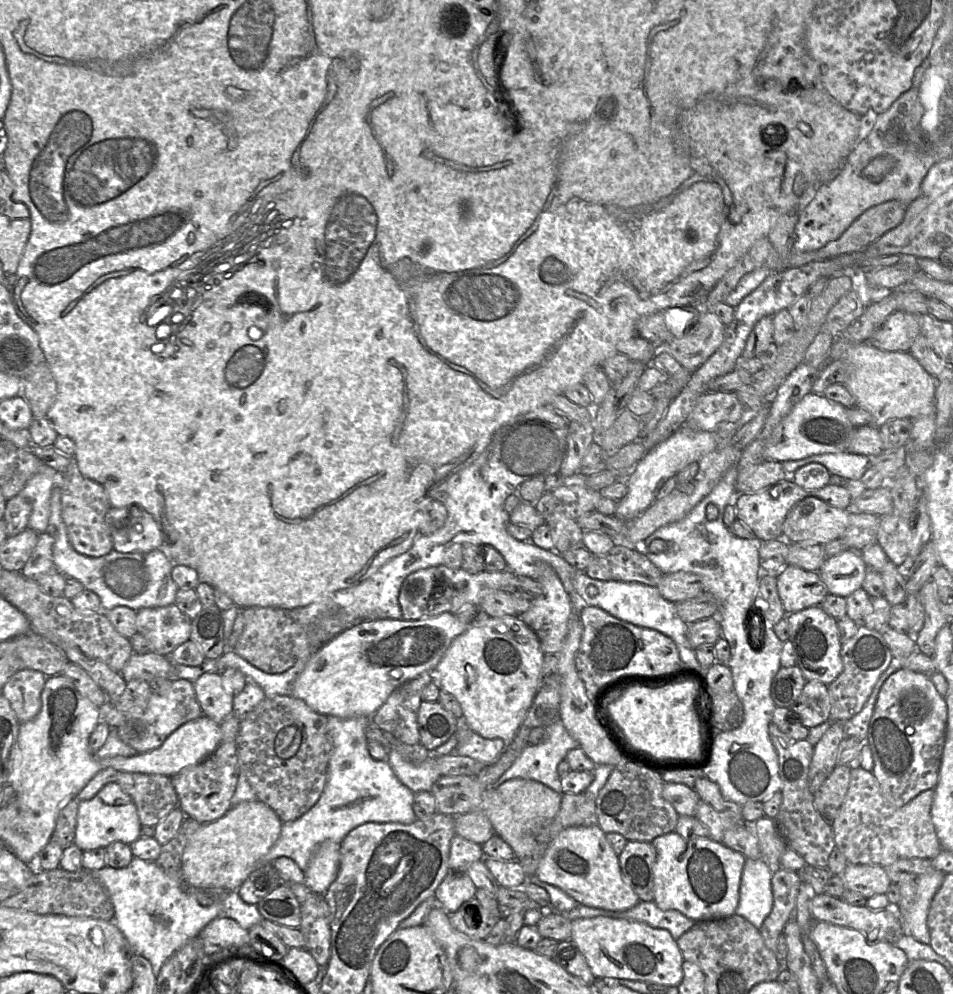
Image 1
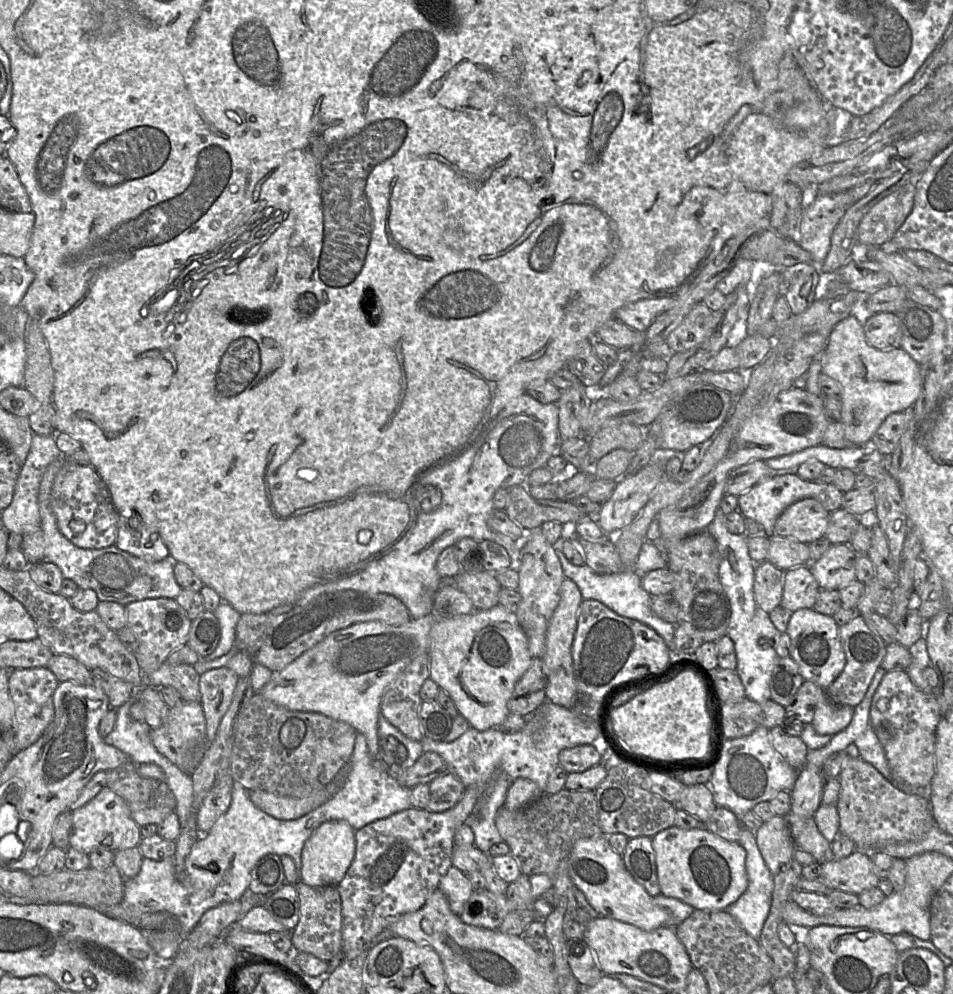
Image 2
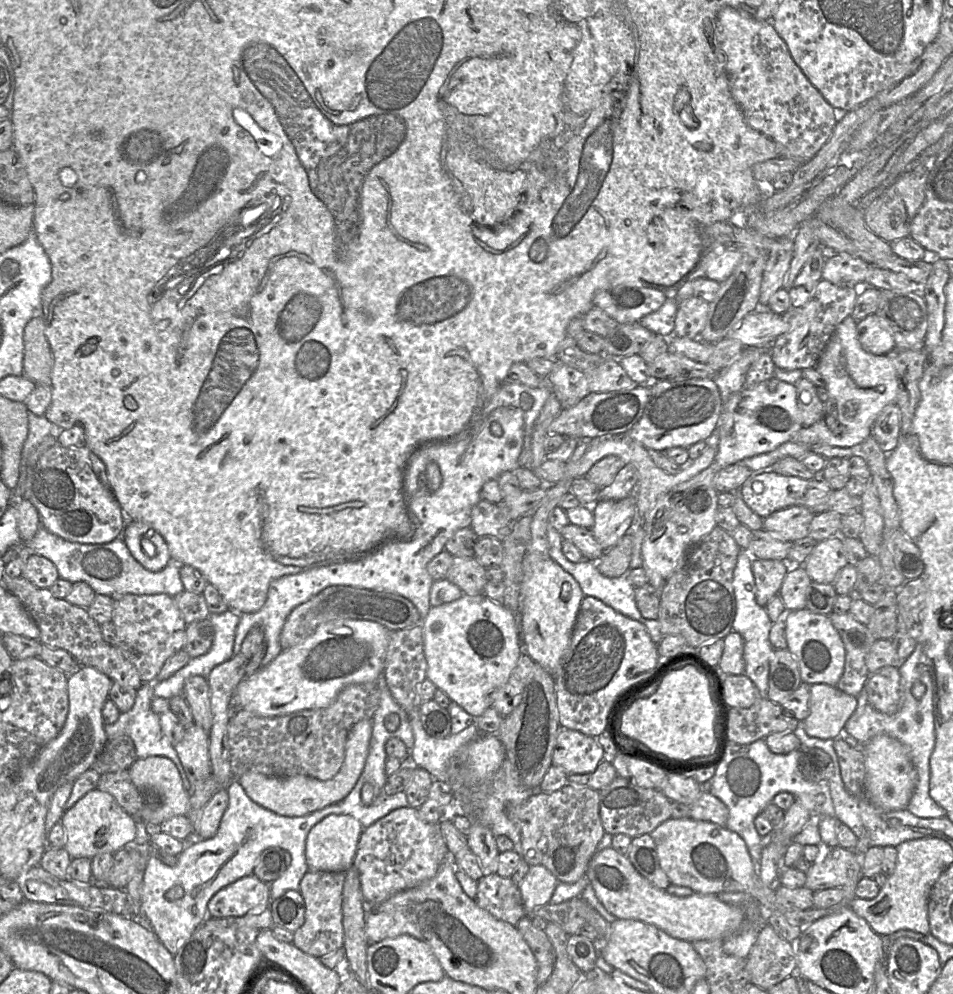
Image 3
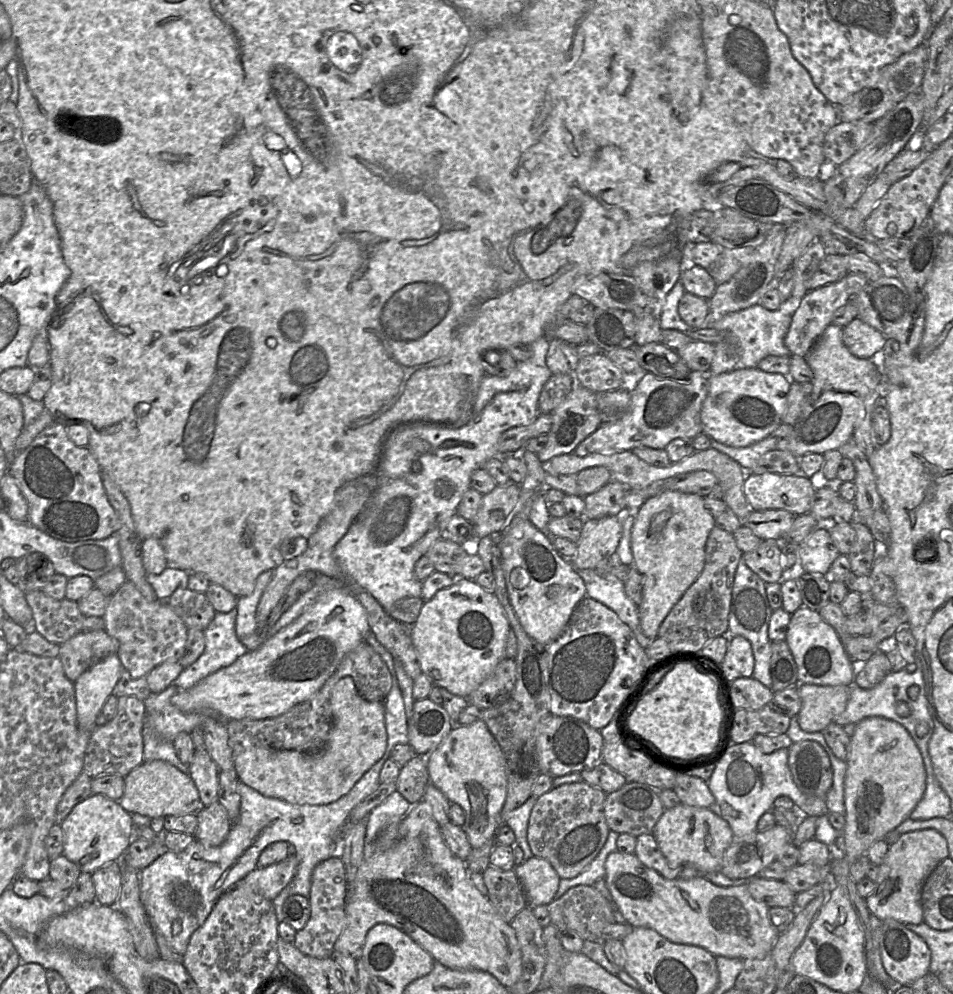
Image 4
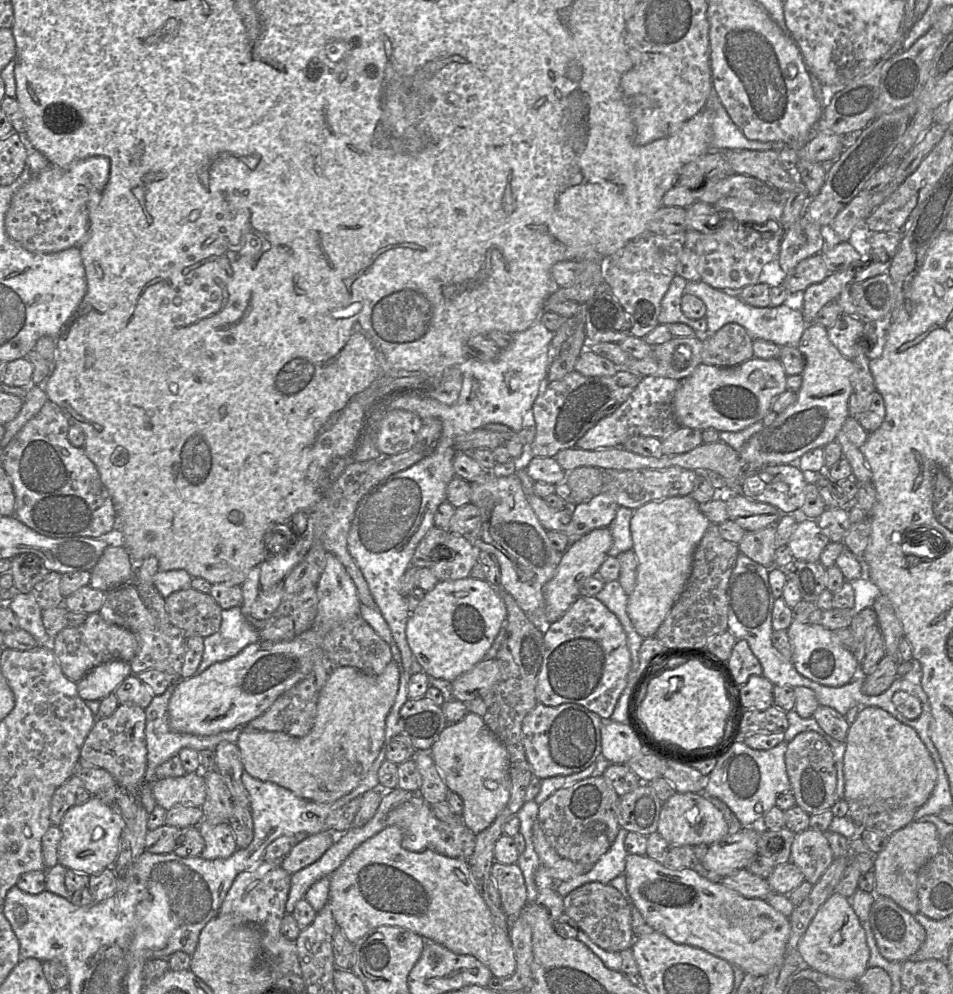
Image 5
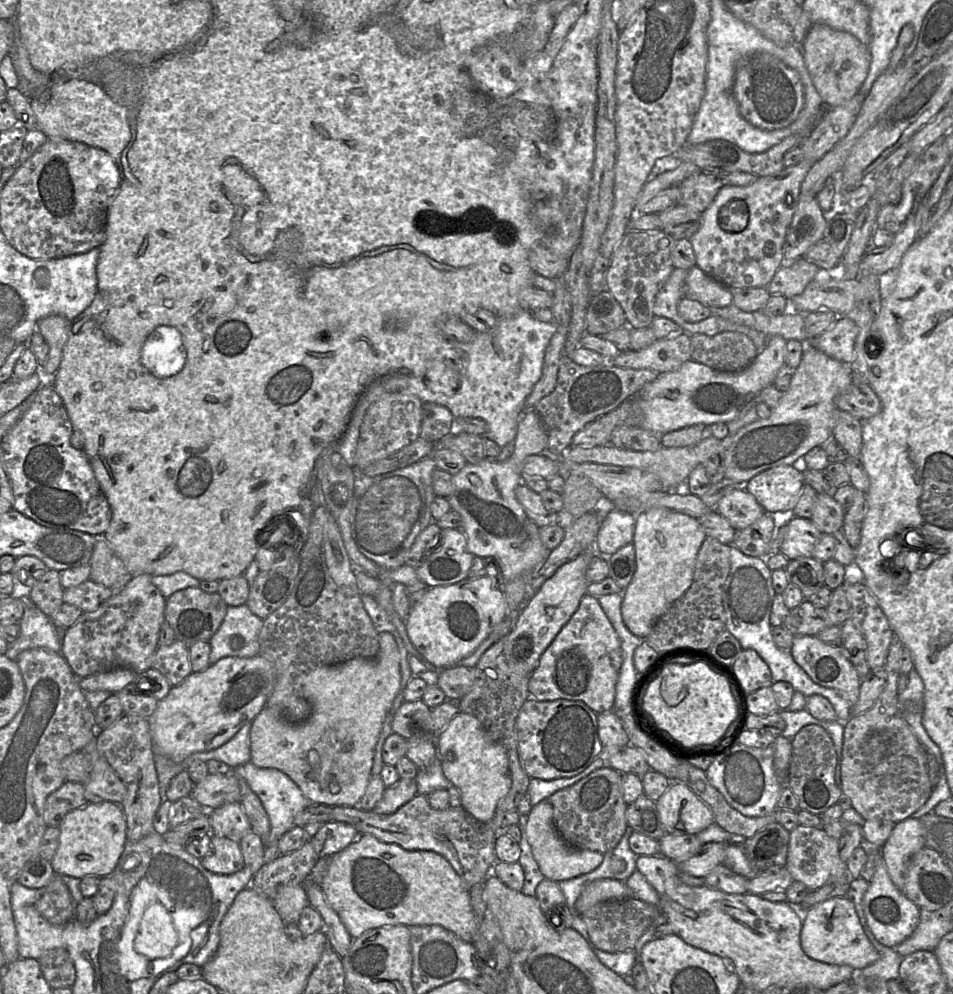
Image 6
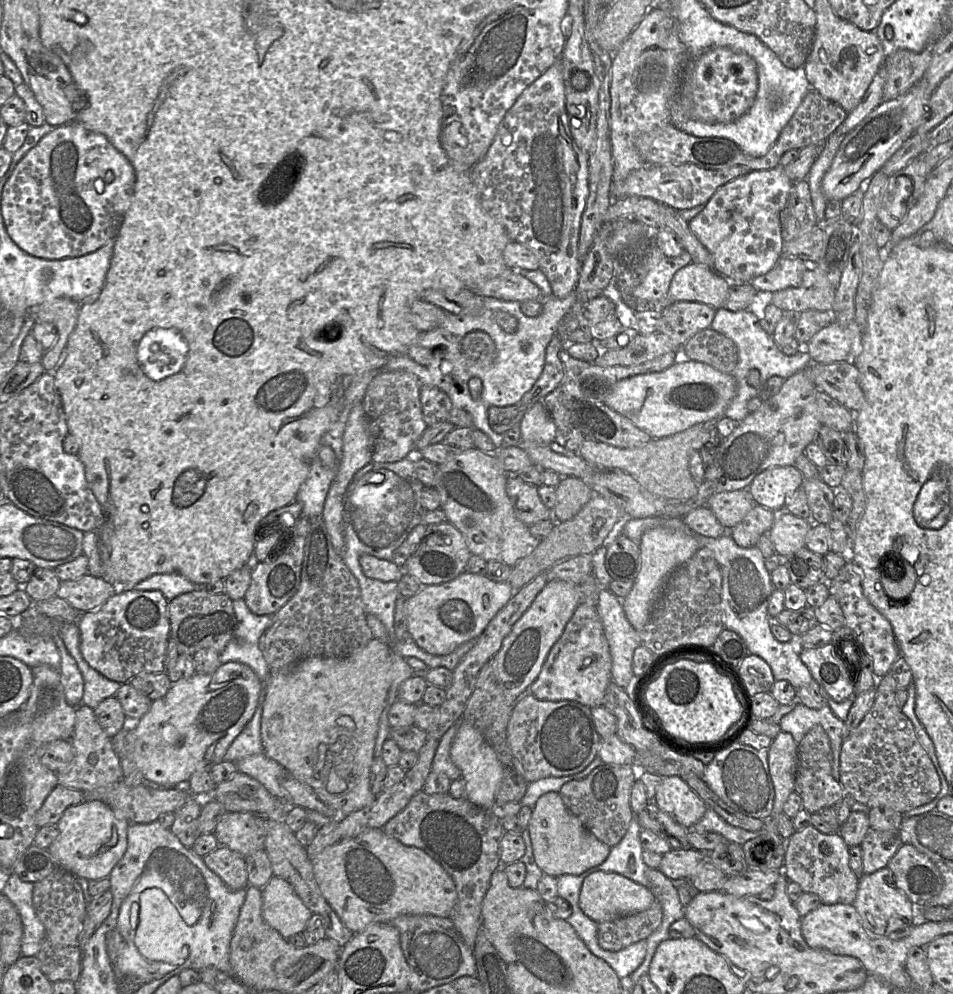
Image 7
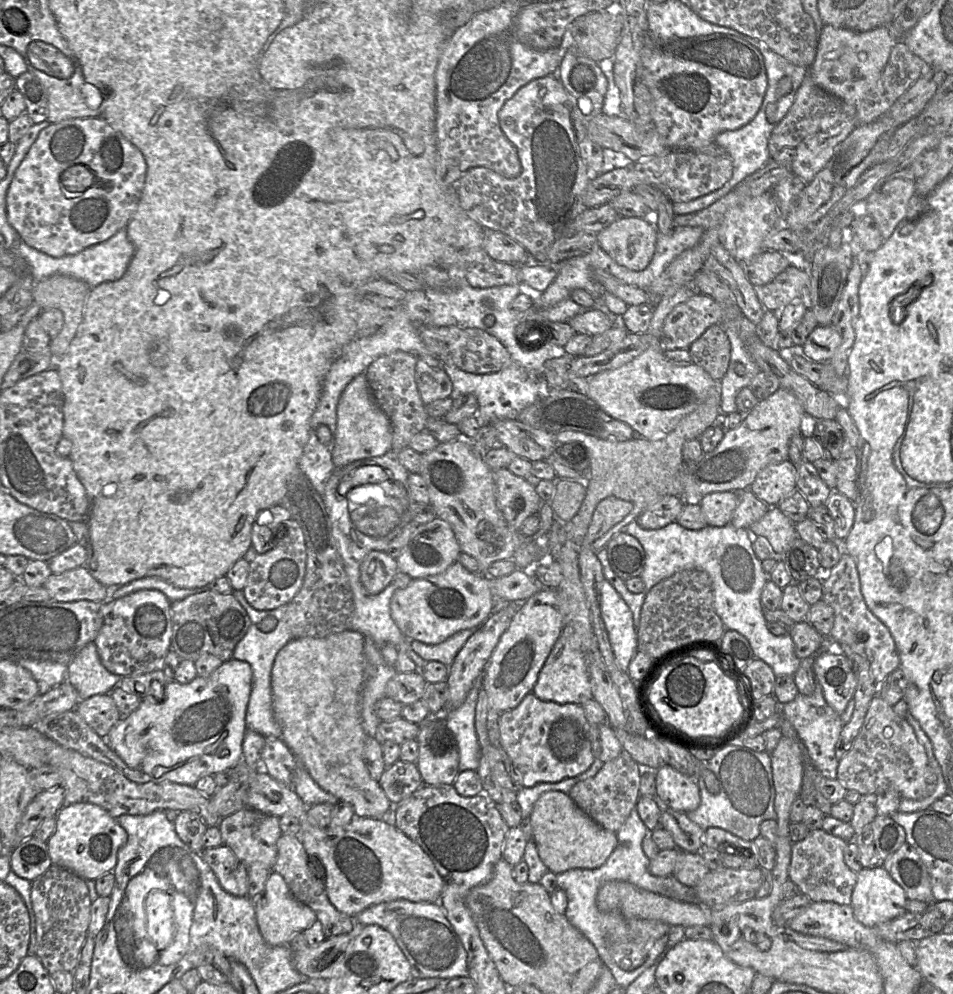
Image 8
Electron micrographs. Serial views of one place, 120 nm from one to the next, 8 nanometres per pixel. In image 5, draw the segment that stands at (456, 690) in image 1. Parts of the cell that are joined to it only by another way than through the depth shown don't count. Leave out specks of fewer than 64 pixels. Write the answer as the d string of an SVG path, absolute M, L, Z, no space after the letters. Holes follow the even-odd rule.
M469 576L438 581L409 614L406 638L423 672L452 682L483 659L506 621L507 609L502 593L486 580Z

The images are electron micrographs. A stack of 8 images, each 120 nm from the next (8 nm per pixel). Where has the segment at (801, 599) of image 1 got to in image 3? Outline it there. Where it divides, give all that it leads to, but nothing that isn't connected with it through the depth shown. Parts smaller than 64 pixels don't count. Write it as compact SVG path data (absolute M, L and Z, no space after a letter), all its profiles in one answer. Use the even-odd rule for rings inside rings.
M804 566L793 567L787 572L779 595L788 612L806 608L806 590L811 582Z

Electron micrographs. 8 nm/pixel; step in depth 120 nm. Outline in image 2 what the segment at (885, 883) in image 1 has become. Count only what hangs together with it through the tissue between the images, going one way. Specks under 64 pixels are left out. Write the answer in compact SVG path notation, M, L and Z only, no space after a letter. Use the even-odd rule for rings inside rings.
M855 850L843 859L832 859L821 865L820 878L832 890L854 895L877 887L879 878L874 872L870 854Z

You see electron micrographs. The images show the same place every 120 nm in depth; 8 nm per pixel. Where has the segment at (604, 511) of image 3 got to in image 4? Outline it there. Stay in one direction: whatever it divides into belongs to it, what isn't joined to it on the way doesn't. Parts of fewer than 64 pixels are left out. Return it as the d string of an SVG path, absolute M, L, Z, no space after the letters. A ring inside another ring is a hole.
M606 516L599 519L589 519L583 521L583 528L577 545L577 553L573 559L567 559L572 562L576 569L595 569L603 559L612 556L621 540L623 534L621 517Z

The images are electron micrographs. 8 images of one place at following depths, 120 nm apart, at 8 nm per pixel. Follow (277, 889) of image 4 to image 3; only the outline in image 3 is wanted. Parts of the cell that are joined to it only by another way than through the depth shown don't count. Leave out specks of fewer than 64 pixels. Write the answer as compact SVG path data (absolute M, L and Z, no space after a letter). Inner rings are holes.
M255 875L244 876L215 893L207 905L208 917L229 918L259 914L271 903L270 884Z

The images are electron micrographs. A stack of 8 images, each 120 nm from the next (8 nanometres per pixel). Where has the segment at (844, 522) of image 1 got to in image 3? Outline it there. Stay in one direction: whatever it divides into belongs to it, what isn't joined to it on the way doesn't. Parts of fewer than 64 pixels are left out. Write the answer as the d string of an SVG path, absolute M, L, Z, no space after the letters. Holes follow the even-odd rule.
M791 506L763 519L763 529L792 543L808 537L814 512L804 506Z

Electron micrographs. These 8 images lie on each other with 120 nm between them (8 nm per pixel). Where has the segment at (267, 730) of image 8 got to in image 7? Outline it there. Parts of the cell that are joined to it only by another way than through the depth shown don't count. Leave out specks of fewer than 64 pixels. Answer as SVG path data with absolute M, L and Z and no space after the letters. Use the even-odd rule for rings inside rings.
M244 599L234 600L232 603L237 627L232 639L219 654L220 663L231 661L248 665L261 680L265 689L269 668L259 648L259 639L271 625L272 616L252 613ZM264 691L252 718L232 741L223 760L235 762L238 772L259 781L272 796L290 807L287 794L281 785L283 778L289 774L279 763L263 753L260 735L263 696Z

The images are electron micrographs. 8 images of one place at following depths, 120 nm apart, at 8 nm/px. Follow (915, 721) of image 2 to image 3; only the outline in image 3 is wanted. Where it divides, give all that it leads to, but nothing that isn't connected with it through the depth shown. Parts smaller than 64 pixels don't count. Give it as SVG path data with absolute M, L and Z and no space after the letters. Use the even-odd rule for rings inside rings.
M885 666L871 673L864 685L868 703L884 714L894 714L899 710L900 674L897 667Z

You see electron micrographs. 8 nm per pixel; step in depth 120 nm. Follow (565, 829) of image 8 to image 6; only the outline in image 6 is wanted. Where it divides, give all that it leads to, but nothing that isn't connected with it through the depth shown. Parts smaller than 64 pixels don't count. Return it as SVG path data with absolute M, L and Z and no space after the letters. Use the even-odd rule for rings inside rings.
M548 799L541 801L531 808L528 814L526 832L533 857L546 879L560 882L578 877L593 871L603 861L604 854L596 851L573 848L561 838L554 825L553 808Z

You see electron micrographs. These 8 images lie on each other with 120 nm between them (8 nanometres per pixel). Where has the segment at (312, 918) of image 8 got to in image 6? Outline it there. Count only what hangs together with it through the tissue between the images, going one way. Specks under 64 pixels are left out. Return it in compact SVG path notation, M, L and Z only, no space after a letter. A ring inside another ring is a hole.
M296 884L280 885L272 903L285 924L297 923L302 910L309 905L304 885Z

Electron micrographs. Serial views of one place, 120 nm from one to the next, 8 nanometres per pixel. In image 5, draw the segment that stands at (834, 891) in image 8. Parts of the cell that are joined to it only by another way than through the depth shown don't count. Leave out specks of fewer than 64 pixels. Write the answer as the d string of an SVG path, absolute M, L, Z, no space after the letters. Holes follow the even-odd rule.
M810 828L795 834L790 862L803 873L805 881L815 885L834 860L824 832Z

